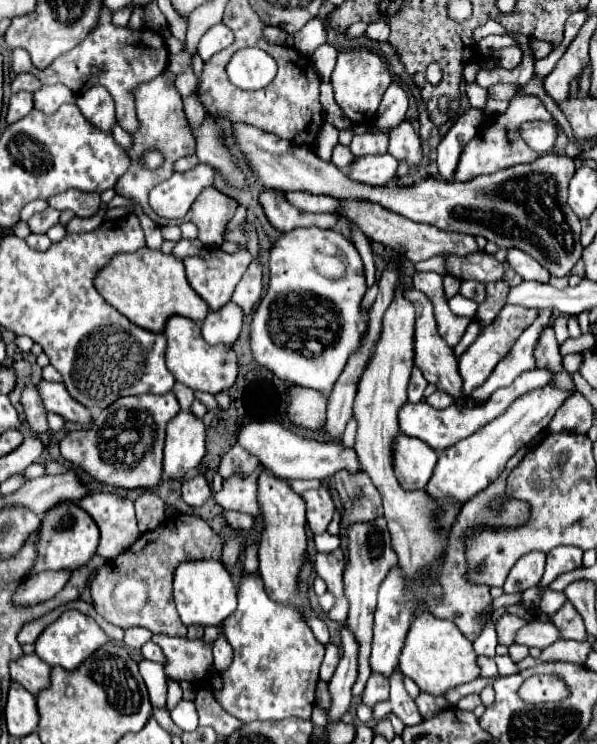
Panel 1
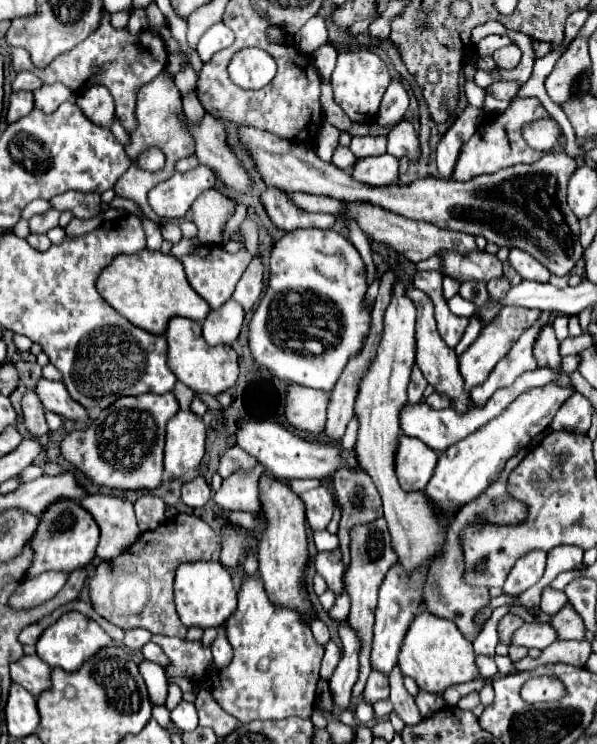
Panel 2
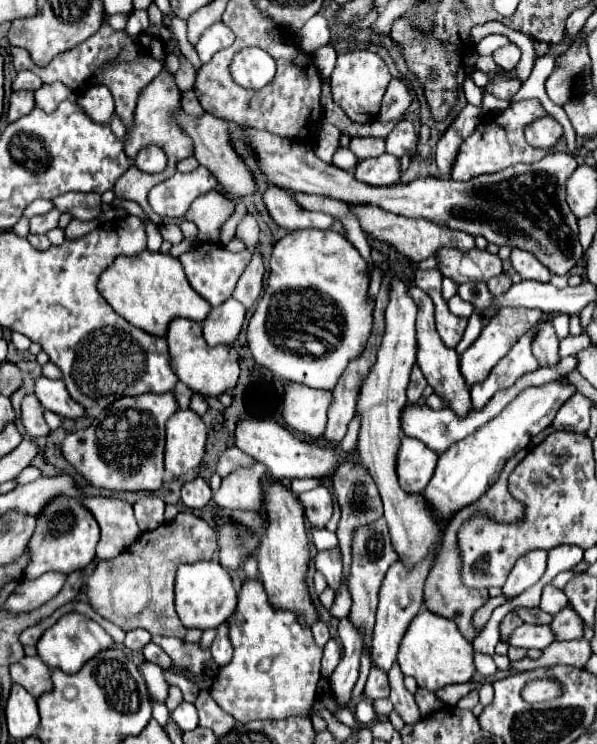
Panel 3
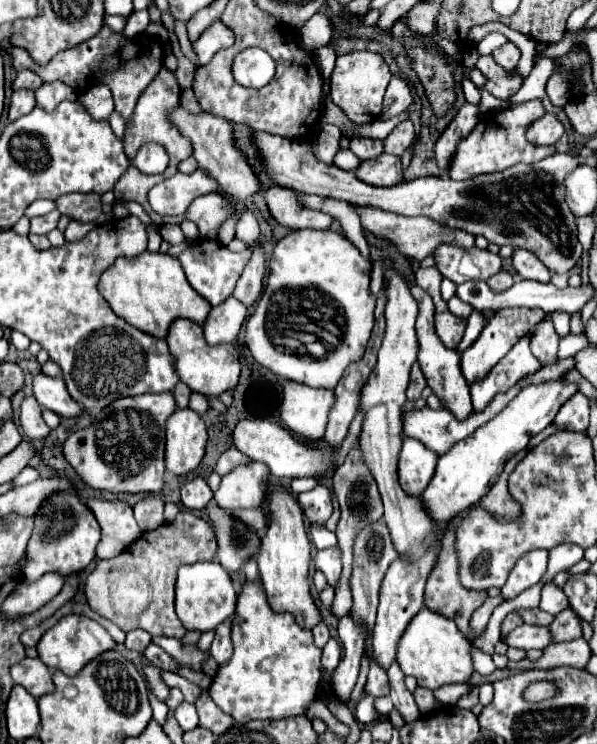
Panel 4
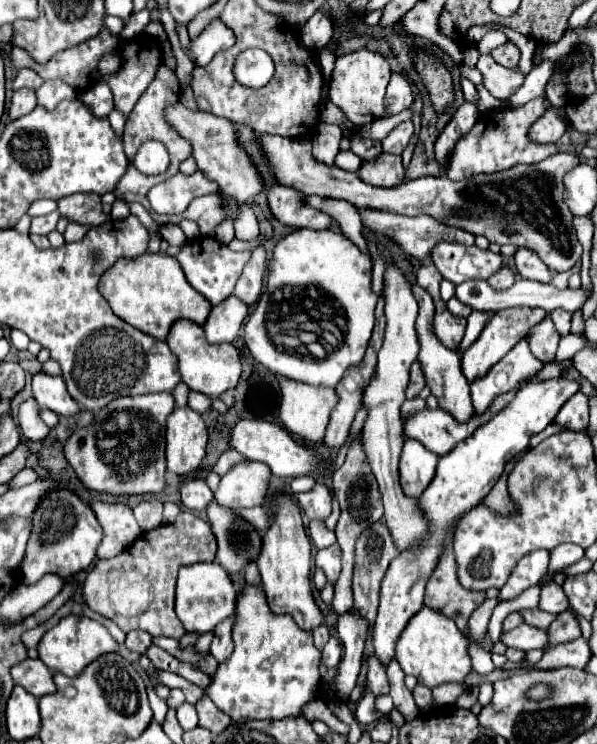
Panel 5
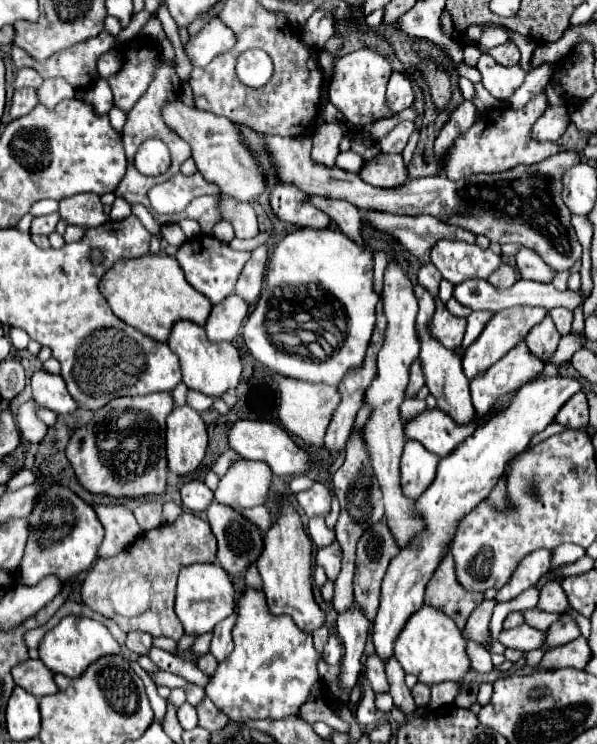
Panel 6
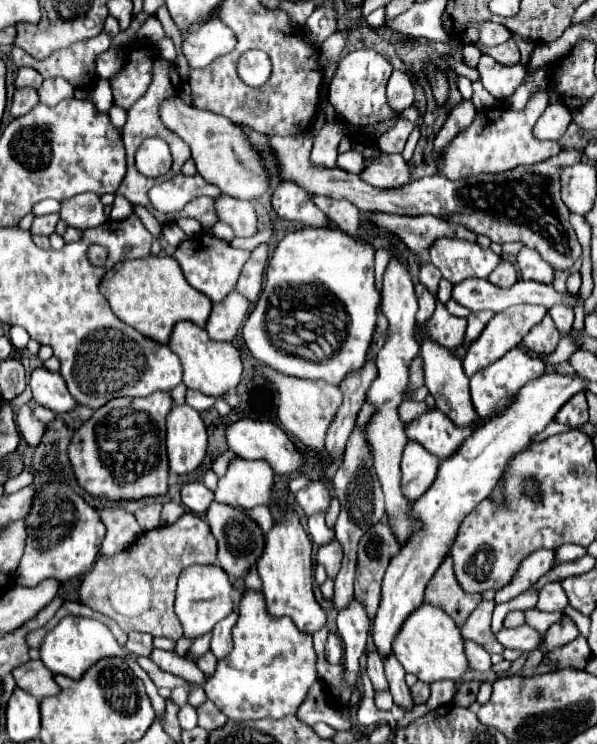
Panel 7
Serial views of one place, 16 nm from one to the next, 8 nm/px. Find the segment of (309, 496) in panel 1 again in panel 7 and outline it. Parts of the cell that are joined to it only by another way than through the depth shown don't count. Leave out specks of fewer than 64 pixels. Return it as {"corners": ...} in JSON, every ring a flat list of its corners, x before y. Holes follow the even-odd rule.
{"corners":[[312,482,306,490,300,490,296,494,296,502,306,512,306,516,312,516,316,512,326,514,330,508,330,498,330,490,322,482]]}

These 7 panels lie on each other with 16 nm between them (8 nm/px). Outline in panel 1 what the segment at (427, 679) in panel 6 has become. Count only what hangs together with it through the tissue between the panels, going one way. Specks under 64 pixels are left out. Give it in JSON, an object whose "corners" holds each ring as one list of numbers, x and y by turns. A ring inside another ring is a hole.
{"corners":[[422,614,412,622,406,636,404,650,400,654,400,672,412,678,422,692,446,696,452,688,476,680,480,676,480,666,472,642,456,628,456,624,450,620,438,620,432,614]]}

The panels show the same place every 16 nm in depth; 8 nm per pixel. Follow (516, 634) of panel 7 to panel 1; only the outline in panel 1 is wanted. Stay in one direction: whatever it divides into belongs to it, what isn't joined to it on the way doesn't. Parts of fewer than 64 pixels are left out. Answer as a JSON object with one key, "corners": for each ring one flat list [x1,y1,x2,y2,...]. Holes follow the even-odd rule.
{"corners":[[534,620,530,624,526,624,518,636,516,636,516,642,518,644,524,644,524,646,536,646,536,648,546,648,550,646,552,642,560,640,560,632,556,632,556,626,552,624,552,620,546,620,546,622,540,622,540,620]]}

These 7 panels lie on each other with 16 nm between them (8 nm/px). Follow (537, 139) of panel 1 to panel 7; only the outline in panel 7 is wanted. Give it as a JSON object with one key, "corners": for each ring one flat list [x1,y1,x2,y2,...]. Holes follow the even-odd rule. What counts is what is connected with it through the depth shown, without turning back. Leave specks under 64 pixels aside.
{"corners":[[550,104,546,112,534,126,534,136,538,140,558,140,570,124,570,114,564,104]]}

